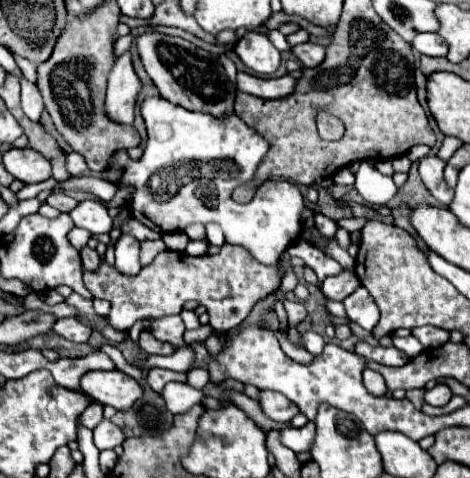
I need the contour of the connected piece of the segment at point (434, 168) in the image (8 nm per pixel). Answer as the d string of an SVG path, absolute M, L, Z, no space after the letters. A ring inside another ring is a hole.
M424 157L420 161L420 177L426 185L426 189L442 203L442 205L448 205L454 197L454 191L446 185L444 177L442 177L442 171L444 171L444 161L438 159L438 157Z

